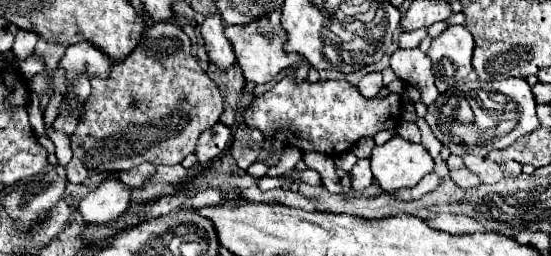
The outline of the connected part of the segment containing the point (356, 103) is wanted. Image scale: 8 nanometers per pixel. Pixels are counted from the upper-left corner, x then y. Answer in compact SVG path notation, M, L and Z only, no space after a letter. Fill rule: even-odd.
M296 71L280 79L272 91L255 98L244 113L248 129L258 129L264 135L264 153L256 161L268 167L278 165L286 147L296 147L302 153L318 151L332 157L346 153L358 139L374 137L382 129L394 129L402 121L402 103L398 93L388 97L366 99L348 81L318 81L296 83Z

